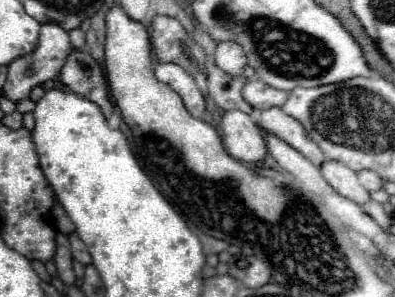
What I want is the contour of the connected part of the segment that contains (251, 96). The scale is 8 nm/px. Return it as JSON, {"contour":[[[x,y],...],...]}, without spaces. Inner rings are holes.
{"contour":[[[252,79],[244,85],[244,99],[254,109],[268,109],[268,107],[282,107],[284,101],[288,99],[288,93],[274,89],[258,79]]]}

